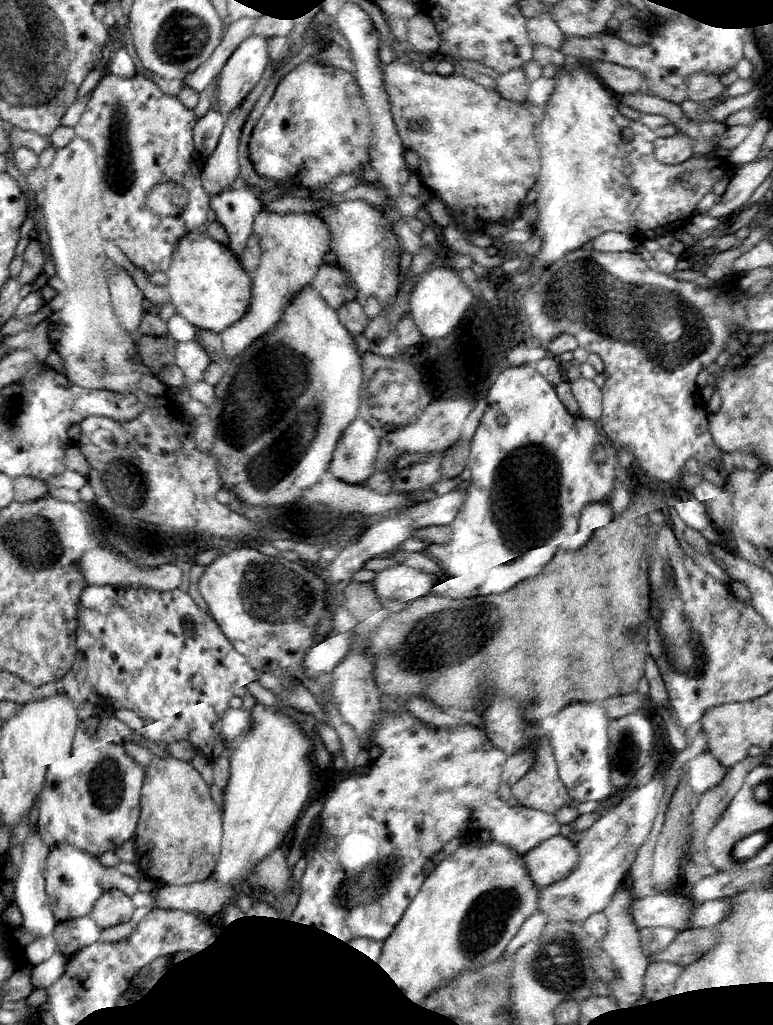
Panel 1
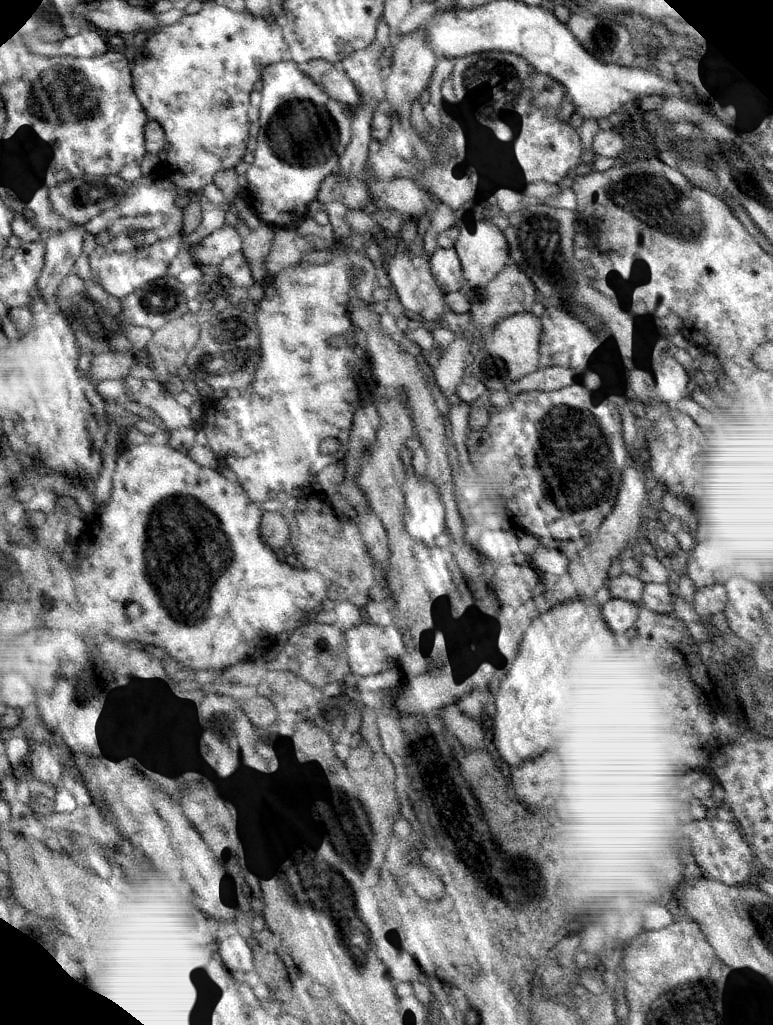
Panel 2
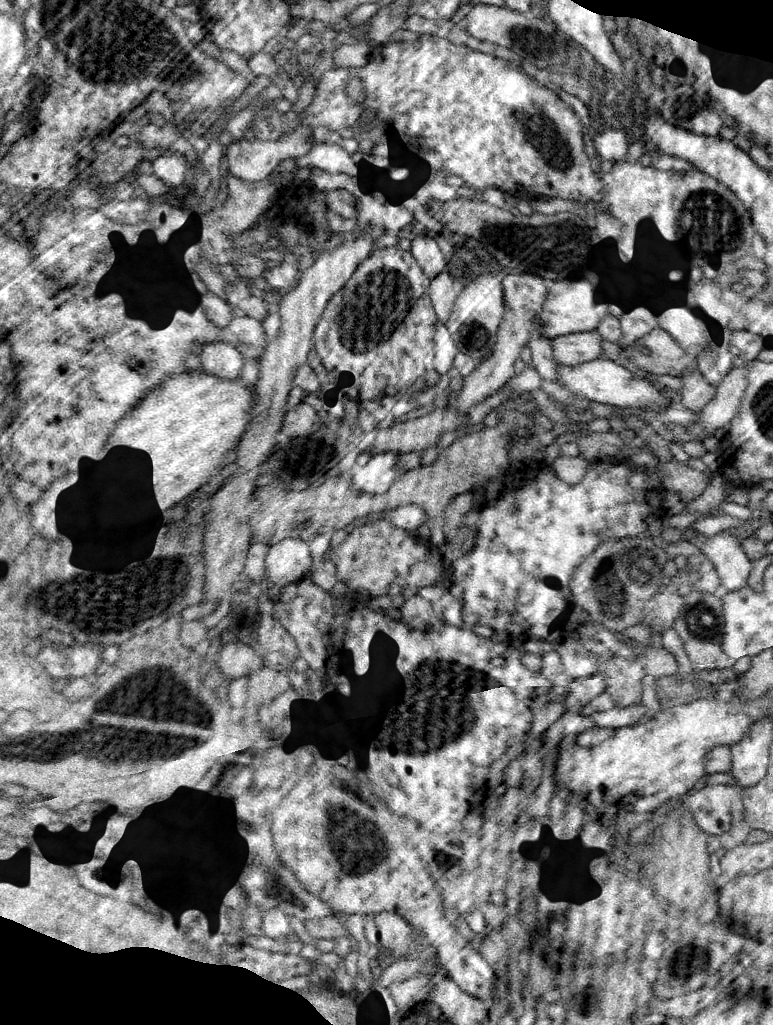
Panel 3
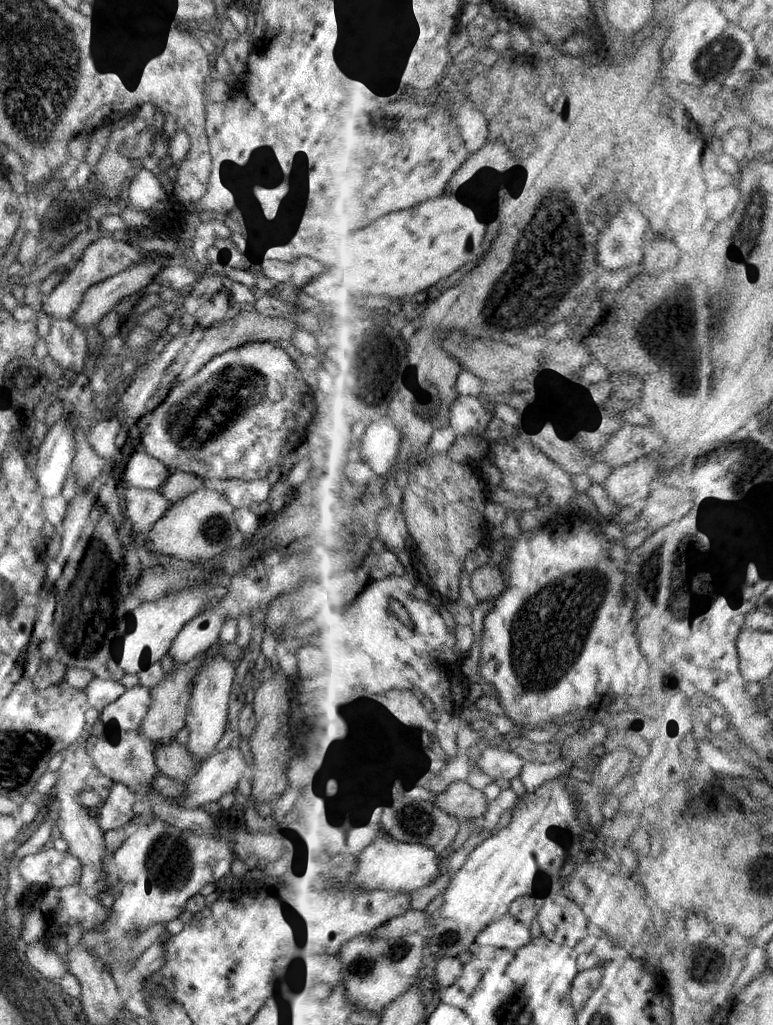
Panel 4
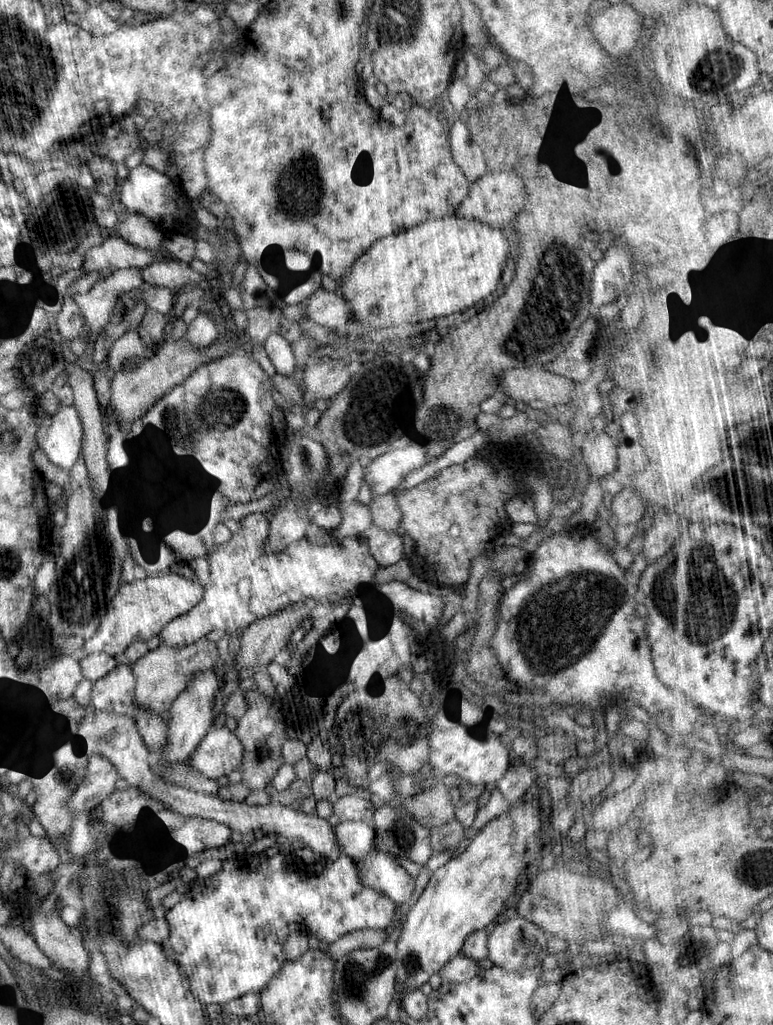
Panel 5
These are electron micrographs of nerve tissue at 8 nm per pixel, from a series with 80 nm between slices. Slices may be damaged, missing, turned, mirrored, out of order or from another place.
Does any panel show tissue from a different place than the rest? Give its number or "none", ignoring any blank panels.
1

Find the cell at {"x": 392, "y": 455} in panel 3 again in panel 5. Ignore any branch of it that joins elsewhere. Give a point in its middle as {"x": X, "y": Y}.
{"x": 386, "y": 470}

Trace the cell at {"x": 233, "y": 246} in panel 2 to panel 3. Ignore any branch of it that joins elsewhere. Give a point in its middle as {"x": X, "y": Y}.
{"x": 733, "y": 565}

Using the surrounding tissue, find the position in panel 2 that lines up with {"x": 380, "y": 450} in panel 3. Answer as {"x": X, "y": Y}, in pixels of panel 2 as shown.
{"x": 448, "y": 517}

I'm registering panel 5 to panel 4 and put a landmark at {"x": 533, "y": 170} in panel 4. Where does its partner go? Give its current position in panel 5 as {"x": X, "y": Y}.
{"x": 534, "y": 204}

